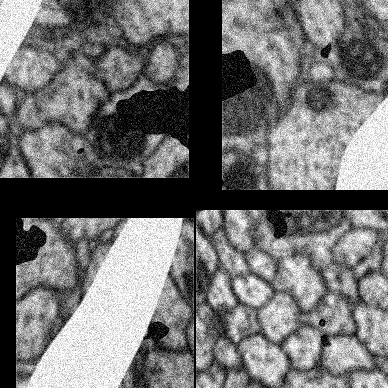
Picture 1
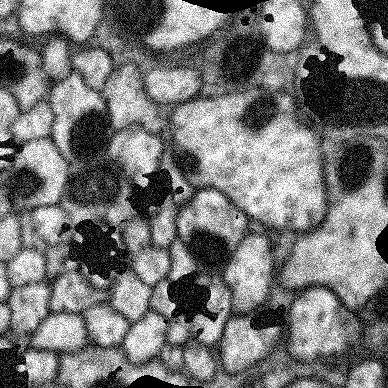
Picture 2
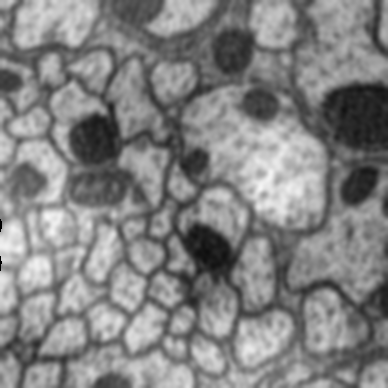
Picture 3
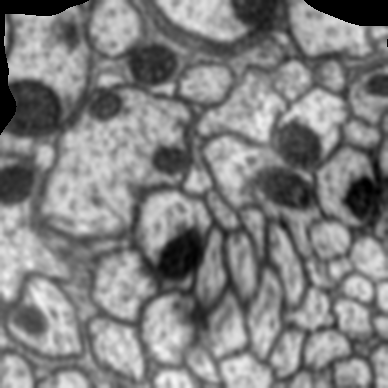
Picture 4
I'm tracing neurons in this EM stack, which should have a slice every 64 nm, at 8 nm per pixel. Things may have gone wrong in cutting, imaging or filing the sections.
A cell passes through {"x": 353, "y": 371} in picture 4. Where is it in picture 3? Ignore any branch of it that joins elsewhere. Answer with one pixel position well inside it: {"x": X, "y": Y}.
{"x": 40, "y": 378}

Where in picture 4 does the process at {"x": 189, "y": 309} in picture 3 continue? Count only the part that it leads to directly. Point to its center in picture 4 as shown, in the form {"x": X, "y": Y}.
{"x": 200, "y": 365}

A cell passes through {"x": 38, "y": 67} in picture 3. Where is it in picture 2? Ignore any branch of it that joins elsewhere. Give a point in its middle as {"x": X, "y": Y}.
{"x": 56, "y": 58}

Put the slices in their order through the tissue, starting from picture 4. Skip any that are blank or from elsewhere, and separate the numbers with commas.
4, 1, 2, 3

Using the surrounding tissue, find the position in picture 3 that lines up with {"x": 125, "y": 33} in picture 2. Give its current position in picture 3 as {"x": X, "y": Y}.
{"x": 127, "y": 23}

